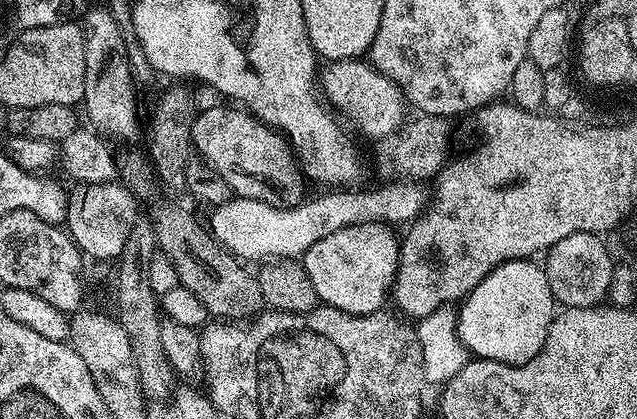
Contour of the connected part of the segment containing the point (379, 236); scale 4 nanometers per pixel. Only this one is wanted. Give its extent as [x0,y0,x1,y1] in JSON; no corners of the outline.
[303,221,399,315]

